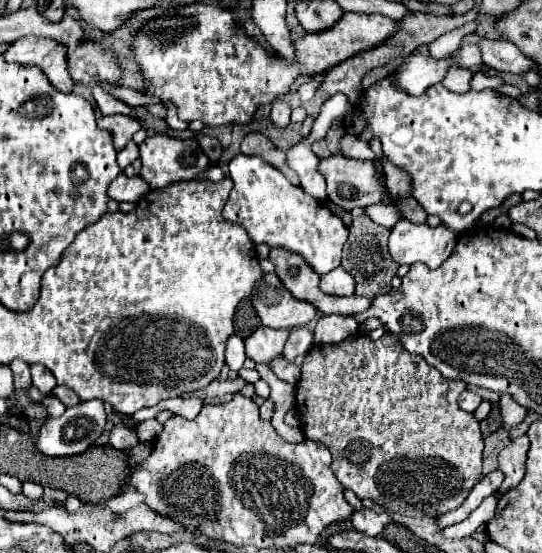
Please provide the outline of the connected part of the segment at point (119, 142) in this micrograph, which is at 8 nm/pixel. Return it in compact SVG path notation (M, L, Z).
M110 114L98 118L98 128L108 130L114 136L116 150L122 150L132 140L132 134L140 130L140 124L124 114Z

